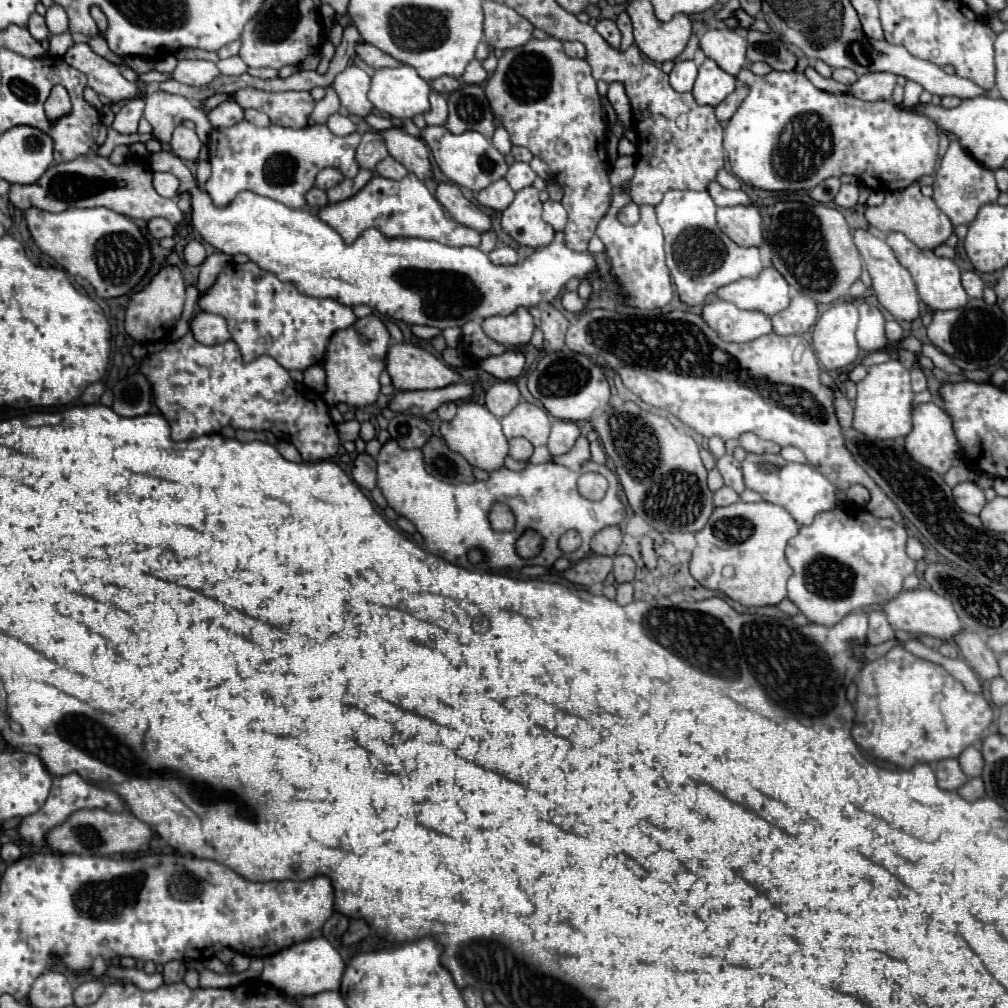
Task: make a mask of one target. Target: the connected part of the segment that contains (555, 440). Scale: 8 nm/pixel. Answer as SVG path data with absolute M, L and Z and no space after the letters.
M555 420L553 422L553 428L551 428L551 436L549 436L549 442L547 442L547 448L553 456L559 456L559 454L567 454L573 444L577 442L577 438L581 436L581 430L575 422L569 422L569 420Z

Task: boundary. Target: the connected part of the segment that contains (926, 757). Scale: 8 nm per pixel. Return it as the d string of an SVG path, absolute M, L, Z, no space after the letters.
M901 644L883 658L867 662L857 682L857 704L853 738L869 754L889 760L899 768L919 762L959 758L959 754L981 742L993 724L993 706L983 694L971 694L943 666L917 658Z

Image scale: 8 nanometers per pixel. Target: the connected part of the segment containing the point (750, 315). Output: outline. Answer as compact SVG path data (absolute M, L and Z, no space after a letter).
M725 300L705 304L701 316L725 342L749 342L771 332L769 316L753 310L741 310Z

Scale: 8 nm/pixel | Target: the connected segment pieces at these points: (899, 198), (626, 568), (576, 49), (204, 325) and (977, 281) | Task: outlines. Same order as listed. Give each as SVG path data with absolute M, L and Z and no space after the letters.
M913 182L911 186L903 188L903 190L893 190L887 192L883 204L867 208L865 210L865 218L867 222L877 228L883 234L891 234L891 232L901 232L905 234L913 244L917 244L919 248L937 248L941 244L945 244L945 240L951 236L953 232L953 224L951 220L937 208L937 204L933 202L933 198L927 198L921 194L919 184Z
M613 556L613 576L617 582L631 582L635 576L635 562L631 556Z
M563 42L565 54L571 58L585 58L585 46L581 42Z
M199 312L193 318L191 332L193 332L195 340L201 344L219 344L219 342L227 342L231 338L225 318L219 314L209 314L209 312Z
M963 272L961 282L969 298L981 298L983 296L983 280L979 278L977 272Z

